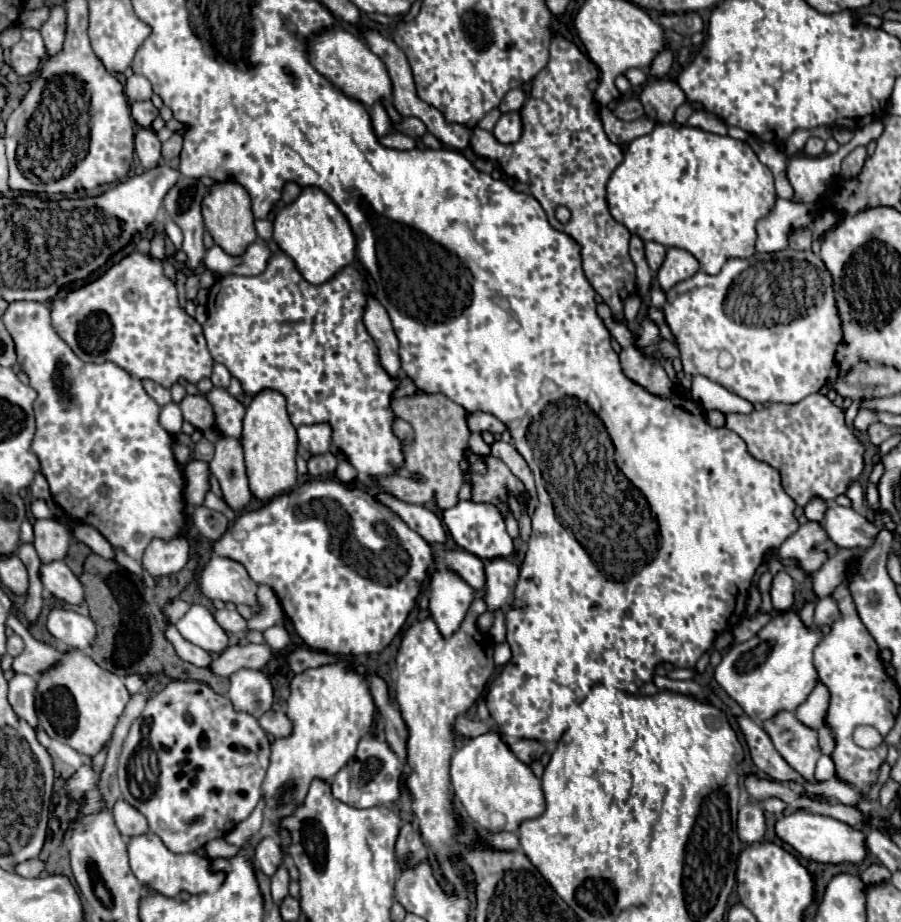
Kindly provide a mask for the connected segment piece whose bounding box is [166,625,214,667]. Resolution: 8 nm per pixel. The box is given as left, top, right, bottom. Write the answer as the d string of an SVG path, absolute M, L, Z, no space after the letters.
M170 625L170 629L166 629L166 637L170 637L176 653L184 661L188 661L192 665L198 665L198 667L210 667L210 663L214 661L208 651L204 651L204 649L200 649L196 645L190 645L186 639L182 639L182 635L174 629L174 625Z

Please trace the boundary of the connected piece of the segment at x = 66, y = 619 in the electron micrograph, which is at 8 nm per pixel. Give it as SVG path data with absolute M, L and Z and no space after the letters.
M52 609L46 627L60 645L70 645L76 649L88 649L96 637L94 621L72 609Z

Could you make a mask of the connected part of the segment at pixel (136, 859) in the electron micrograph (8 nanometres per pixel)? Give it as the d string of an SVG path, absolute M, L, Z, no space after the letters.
M154 833L134 835L128 841L128 857L130 857L130 869L142 881L144 885L156 889L158 893L166 897L178 897L180 891L188 891L192 895L216 891L218 885L222 885L224 877L222 873L210 873L210 861L196 853L170 853L166 845L160 841Z

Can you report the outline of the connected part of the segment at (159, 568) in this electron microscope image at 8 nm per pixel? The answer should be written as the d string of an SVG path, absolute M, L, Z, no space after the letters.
M174 537L170 541L152 539L144 551L142 565L152 577L178 573L188 563L190 543L184 537Z

